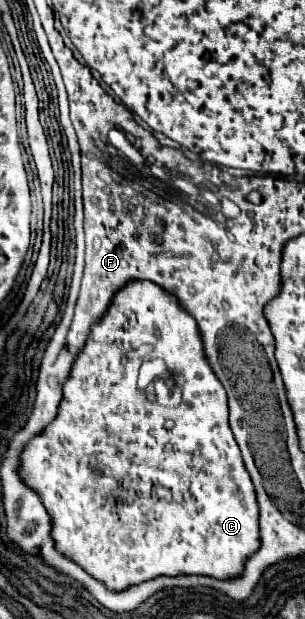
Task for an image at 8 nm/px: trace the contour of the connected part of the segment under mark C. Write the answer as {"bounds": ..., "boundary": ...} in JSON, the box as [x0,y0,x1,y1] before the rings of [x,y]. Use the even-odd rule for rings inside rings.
{"bounds":[20,282,260,590],"boundary":[[[130,282],[130,286],[124,286],[124,290],[120,290],[114,296],[114,302],[110,304],[108,314],[104,314],[102,322],[98,322],[98,326],[94,326],[82,354],[76,358],[74,370],[70,374],[70,382],[66,382],[66,386],[64,386],[64,400],[62,400],[58,418],[54,420],[54,426],[48,426],[42,432],[42,436],[34,438],[32,446],[28,446],[24,450],[20,472],[22,472],[22,478],[26,480],[26,484],[34,486],[34,490],[38,490],[42,502],[46,502],[46,508],[50,510],[50,516],[54,516],[52,534],[54,534],[56,548],[62,554],[66,554],[68,558],[72,558],[74,562],[82,564],[82,568],[86,572],[90,572],[94,578],[102,580],[110,590],[124,590],[130,584],[138,584],[142,580],[150,580],[150,578],[160,575],[204,574],[204,576],[214,576],[214,578],[232,578],[232,576],[238,576],[242,572],[244,560],[254,550],[258,550],[258,546],[260,546],[256,494],[254,494],[254,486],[250,482],[250,476],[244,468],[240,448],[238,448],[238,444],[232,436],[232,430],[228,426],[226,392],[224,392],[220,380],[214,376],[212,368],[208,366],[208,362],[204,358],[200,332],[198,332],[198,326],[196,326],[194,318],[178,306],[178,302],[172,298],[172,294],[168,294],[166,290],[154,286],[152,282]],[[154,358],[164,360],[170,368],[178,370],[184,378],[182,404],[176,410],[156,406],[154,402],[142,402],[142,398],[136,390],[136,378],[138,378],[140,364],[146,362],[146,360],[154,360]],[[168,418],[174,420],[172,428],[164,426],[164,422]],[[172,564],[173,571],[162,571],[162,568],[168,568]]]}

